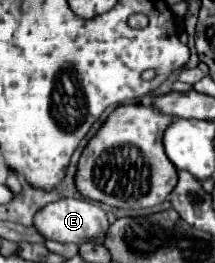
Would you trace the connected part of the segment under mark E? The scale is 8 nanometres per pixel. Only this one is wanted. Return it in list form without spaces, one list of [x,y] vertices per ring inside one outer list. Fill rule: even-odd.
[[[60,199],[56,203],[46,205],[34,215],[34,227],[38,233],[42,233],[46,239],[60,241],[60,243],[76,243],[82,245],[84,241],[98,241],[106,229],[108,229],[108,217],[106,211],[86,199]]]

